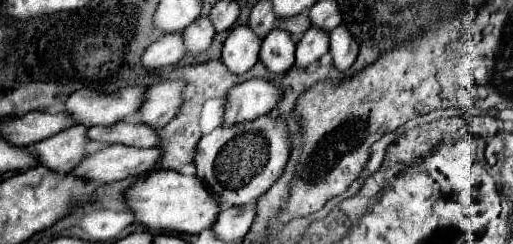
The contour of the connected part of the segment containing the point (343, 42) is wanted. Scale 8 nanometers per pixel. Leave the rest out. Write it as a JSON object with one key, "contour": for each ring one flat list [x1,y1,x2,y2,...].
{"contour":[[338,25,336,29,332,29,332,33,330,33,330,53,334,55,334,65,340,71,348,69,356,61,358,43,354,41,354,37,348,31,346,25]]}

